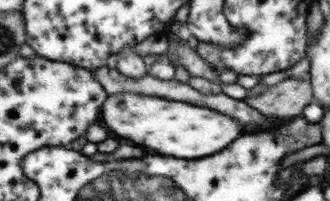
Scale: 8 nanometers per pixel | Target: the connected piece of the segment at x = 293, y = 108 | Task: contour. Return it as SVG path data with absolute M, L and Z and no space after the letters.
M285 78L274 85L256 88L242 100L261 115L291 118L301 115L305 105L313 102L311 82Z

